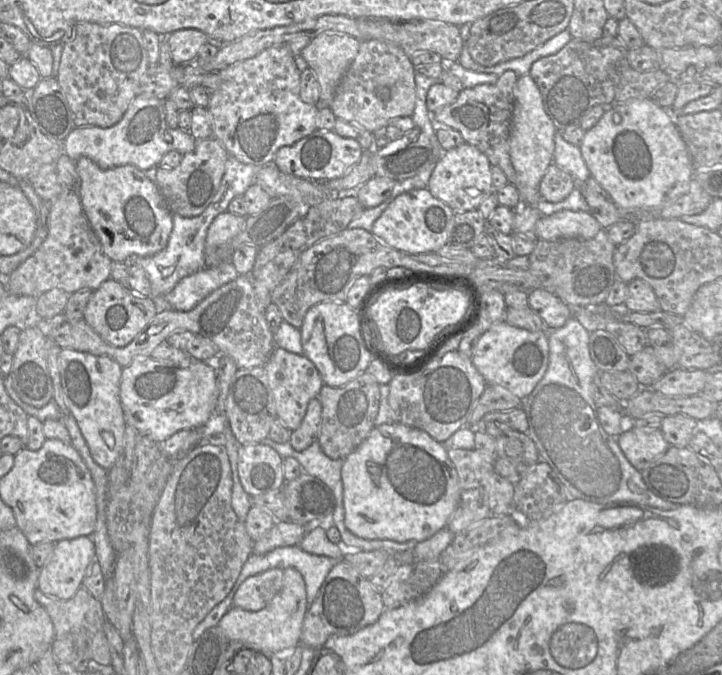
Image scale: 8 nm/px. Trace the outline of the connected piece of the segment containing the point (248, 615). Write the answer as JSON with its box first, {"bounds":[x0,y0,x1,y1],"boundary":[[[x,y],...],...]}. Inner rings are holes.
{"bounds":[217,568,308,653],"boundary":[[[287,568],[284,570],[280,591],[264,609],[248,612],[232,607],[221,618],[217,627],[229,642],[253,644],[273,653],[294,649],[302,644],[301,632],[308,604],[306,585],[302,575],[294,568]]]}

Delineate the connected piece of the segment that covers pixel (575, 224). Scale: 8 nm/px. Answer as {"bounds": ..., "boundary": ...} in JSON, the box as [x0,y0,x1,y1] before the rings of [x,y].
{"bounds":[535,211,605,241],"boundary":[[[559,211],[539,217],[535,224],[537,238],[545,241],[591,239],[601,230],[605,229],[590,212],[585,211]]]}

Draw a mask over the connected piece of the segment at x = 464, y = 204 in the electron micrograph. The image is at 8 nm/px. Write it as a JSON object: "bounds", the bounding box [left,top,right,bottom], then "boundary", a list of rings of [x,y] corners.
{"bounds":[427,143,496,212],"boundary":[[[464,143],[446,151],[434,167],[427,189],[456,212],[477,211],[480,204],[496,190],[492,183],[491,168],[492,165],[484,153]]]}

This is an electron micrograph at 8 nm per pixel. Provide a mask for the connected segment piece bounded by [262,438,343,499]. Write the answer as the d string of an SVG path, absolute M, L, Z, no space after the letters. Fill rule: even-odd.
M269 438L262 441L262 444L270 446L283 458L291 457L296 459L303 467L305 474L314 476L323 481L333 490L340 499L342 496L341 470L343 460L329 458L321 449L317 441L313 442L307 449L297 451L287 444L275 442Z

